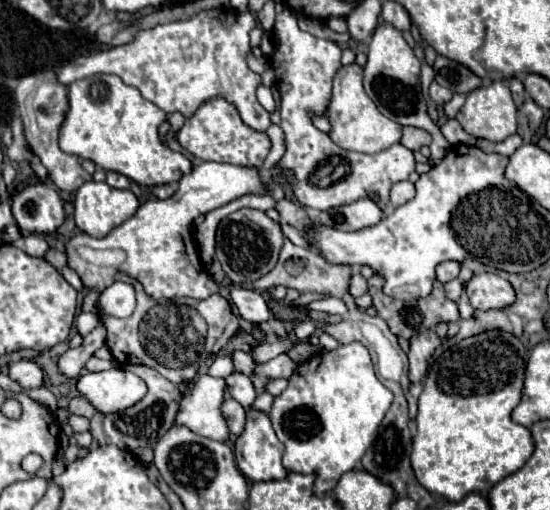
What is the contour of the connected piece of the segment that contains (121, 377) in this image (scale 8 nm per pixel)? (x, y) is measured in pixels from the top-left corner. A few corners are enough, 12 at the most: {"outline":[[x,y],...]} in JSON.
{"outline":[[129,370],[83,372],[77,390],[101,414],[147,392]]}

